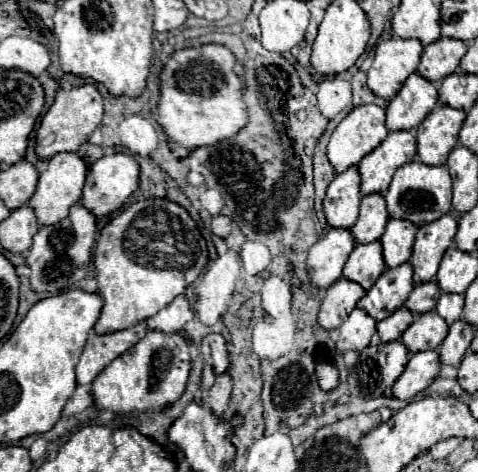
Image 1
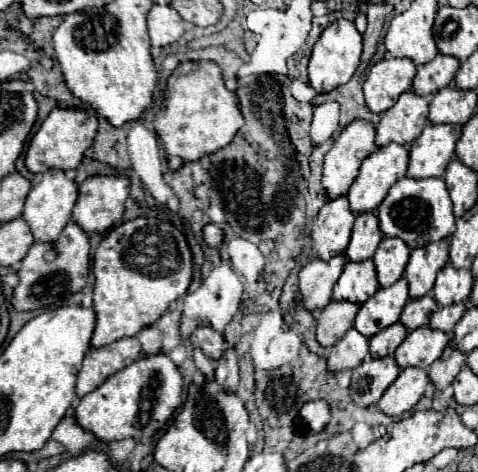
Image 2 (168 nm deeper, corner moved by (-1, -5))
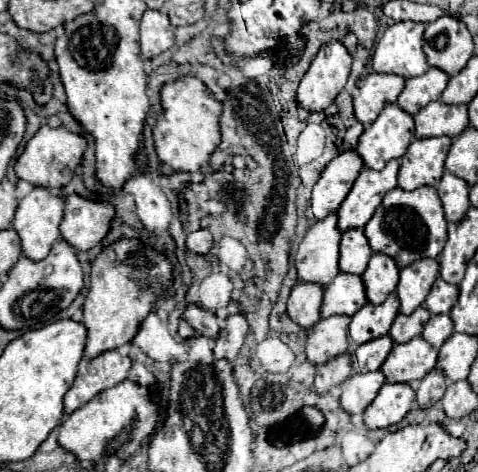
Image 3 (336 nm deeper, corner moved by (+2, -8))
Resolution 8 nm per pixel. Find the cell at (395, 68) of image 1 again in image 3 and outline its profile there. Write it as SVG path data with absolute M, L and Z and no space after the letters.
M370 74L360 86L360 94L354 98L356 118L368 126L372 124L384 106L396 102L398 94L404 88L404 76L398 74Z

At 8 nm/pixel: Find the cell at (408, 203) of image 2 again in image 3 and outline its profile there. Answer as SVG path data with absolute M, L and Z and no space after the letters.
M420 186L412 192L394 188L386 192L372 220L364 226L364 234L374 252L392 256L398 266L408 266L420 258L436 258L446 244L446 216L436 188Z

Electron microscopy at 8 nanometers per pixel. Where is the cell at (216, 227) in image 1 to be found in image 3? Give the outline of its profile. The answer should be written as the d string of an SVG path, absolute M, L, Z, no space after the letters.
M196 230L186 238L186 248L196 254L208 254L212 248L212 234L208 230Z

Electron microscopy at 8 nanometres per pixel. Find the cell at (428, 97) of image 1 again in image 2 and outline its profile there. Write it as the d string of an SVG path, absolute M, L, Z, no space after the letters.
M405 91L397 103L381 115L375 145L385 147L389 143L399 143L409 147L427 125L427 113L429 101L417 97L413 91Z

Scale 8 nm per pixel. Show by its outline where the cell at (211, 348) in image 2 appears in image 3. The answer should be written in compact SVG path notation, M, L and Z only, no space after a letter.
M188 306L184 312L184 320L194 328L196 334L206 336L206 338L214 338L214 340L218 338L220 326L218 326L214 314L210 314L198 306Z

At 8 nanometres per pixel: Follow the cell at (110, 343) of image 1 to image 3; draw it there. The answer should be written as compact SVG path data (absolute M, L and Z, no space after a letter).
M118 350L102 352L96 358L82 358L78 364L78 374L74 378L72 388L64 396L64 412L72 414L80 406L84 406L98 392L116 386L124 378L128 378L132 360L122 356Z

